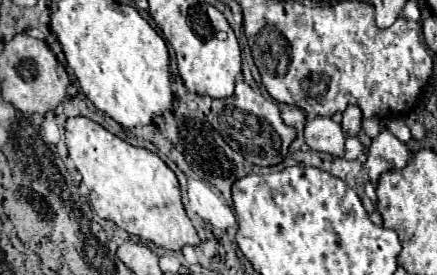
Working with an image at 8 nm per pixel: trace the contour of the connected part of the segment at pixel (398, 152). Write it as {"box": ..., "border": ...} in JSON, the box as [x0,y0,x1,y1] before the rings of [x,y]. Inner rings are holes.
{"box":[364,130,410,184],"border":[[[382,130],[368,148],[368,160],[364,164],[370,182],[376,184],[382,172],[388,170],[402,170],[408,164],[410,150],[404,142],[400,142],[390,130]]]}

